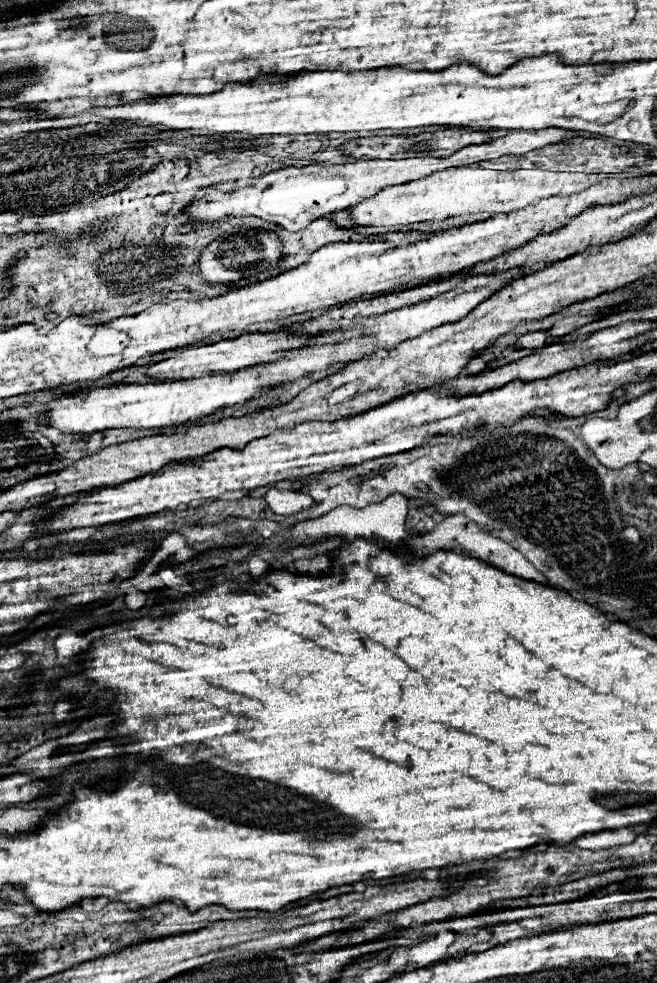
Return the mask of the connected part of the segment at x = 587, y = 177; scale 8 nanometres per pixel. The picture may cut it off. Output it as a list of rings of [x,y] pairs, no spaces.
[[[457,167],[431,173],[417,181],[403,185],[393,185],[377,191],[373,197],[359,201],[355,207],[345,209],[349,219],[357,227],[377,227],[377,225],[409,225],[429,219],[445,219],[451,215],[471,215],[471,213],[509,213],[535,205],[551,195],[573,195],[585,191],[593,183],[605,179],[607,175],[595,173],[555,173],[555,171],[489,171],[479,167]]]

